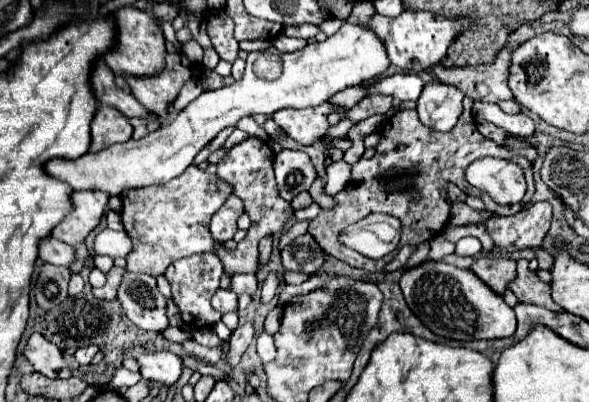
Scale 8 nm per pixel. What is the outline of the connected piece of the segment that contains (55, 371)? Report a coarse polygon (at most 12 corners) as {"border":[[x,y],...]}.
{"border":[[34,332],[22,356],[48,378],[68,378],[60,348]]}

